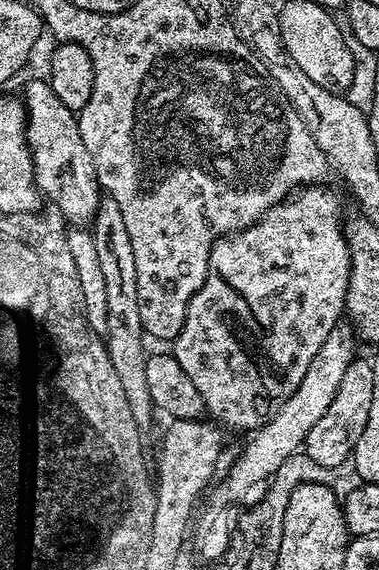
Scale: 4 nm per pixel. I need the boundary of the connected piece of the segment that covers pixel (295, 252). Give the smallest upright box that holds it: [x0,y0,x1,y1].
[171,184,349,431]

